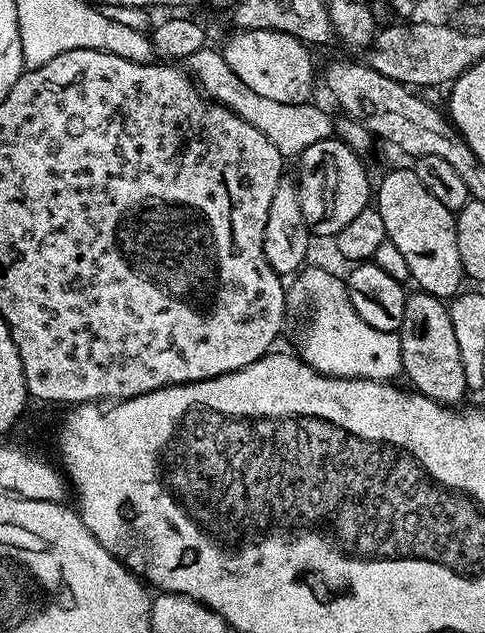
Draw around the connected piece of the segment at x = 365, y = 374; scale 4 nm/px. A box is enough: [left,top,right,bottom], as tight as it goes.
[291,267,402,382]

